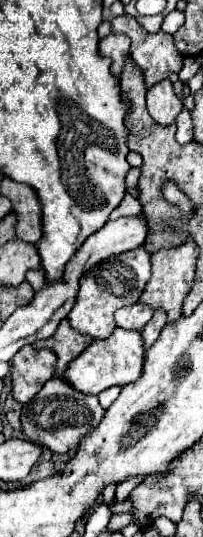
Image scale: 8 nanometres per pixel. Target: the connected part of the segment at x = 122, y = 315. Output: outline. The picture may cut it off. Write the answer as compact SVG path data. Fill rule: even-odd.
M132 304L132 306L124 306L120 310L116 310L114 314L114 320L120 328L126 328L126 330L140 330L148 324L148 320L152 318L152 308L148 304Z

